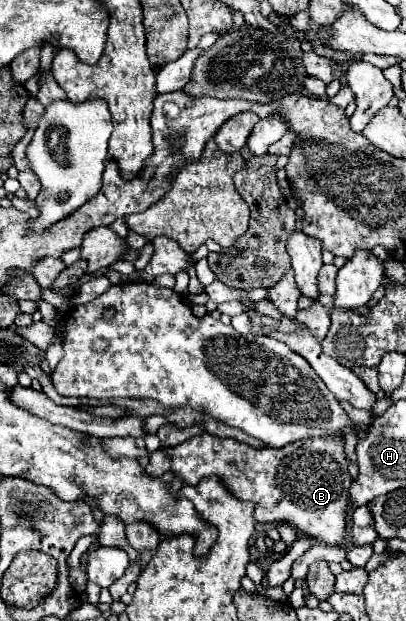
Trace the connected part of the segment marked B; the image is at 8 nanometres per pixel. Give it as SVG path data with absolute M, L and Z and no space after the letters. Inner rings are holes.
M205 432L205 434L201 434L201 436L193 436L193 438L185 440L185 442L177 444L177 446L173 446L173 448L159 448L159 450L163 450L165 454L169 454L169 458L171 458L171 472L175 474L175 478L181 478L183 484L193 486L193 484L197 484L201 478L219 476L219 478L225 482L225 486L231 486L231 492L233 492L237 498L255 502L255 504L257 504L257 508L255 508L255 518L257 518L257 522L285 522L285 524L291 524L291 526L295 526L301 534L305 534L305 536L309 536L309 538L313 538L313 540L317 540L317 542L323 542L323 544L327 544L327 546L343 546L345 540L347 540L347 510L349 510L349 486L351 486L351 478L349 478L349 472L347 472L349 462L347 462L345 452L343 452L343 438L333 438L333 442L321 440L321 438L311 438L311 440L293 442L293 444L287 444L287 446L283 446L283 448L273 450L273 448L251 448L249 444L241 444L241 442L233 440L233 438L217 438L217 436L211 436L211 434Z

